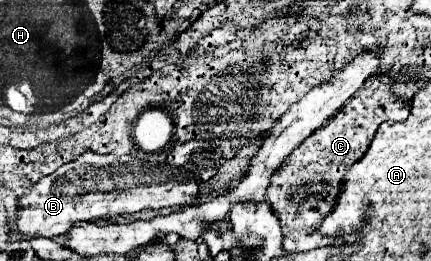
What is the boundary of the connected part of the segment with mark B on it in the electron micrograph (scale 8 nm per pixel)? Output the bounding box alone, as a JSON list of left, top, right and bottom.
[16,151,200,239]

